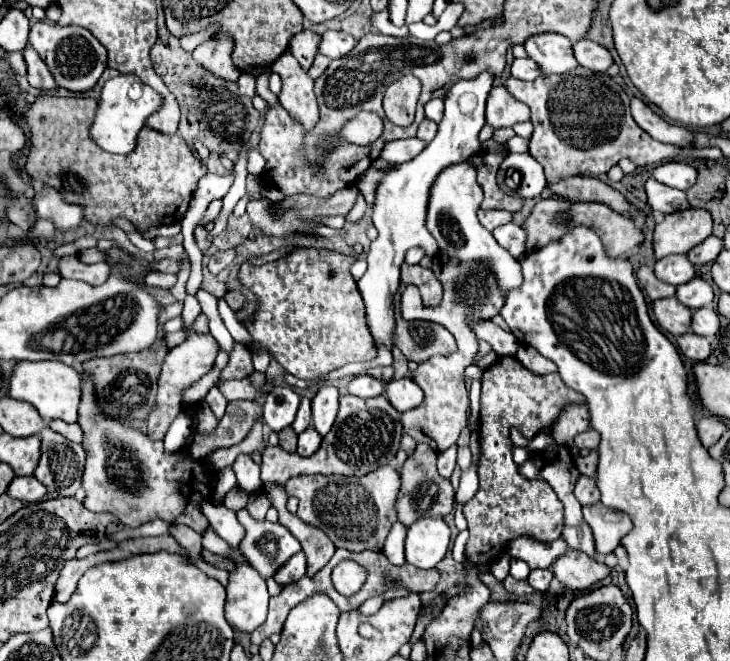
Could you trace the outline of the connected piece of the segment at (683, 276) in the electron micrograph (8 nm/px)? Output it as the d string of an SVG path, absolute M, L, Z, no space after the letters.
M669 255L655 263L655 275L663 283L677 287L677 285L691 281L697 275L697 271L695 271L693 263L689 263L687 255Z

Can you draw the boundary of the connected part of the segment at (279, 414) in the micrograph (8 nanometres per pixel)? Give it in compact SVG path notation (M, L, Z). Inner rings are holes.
M273 387L269 395L265 397L263 405L263 417L265 423L271 427L271 431L281 431L289 427L295 419L295 413L299 409L301 397L291 387Z

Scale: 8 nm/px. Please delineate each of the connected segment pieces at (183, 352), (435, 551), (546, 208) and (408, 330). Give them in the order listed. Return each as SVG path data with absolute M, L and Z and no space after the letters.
M191 335L185 343L173 347L169 351L169 355L165 357L165 363L163 363L163 371L159 375L159 391L157 391L157 399L155 399L155 405L153 405L153 411L149 413L147 417L147 425L149 425L149 437L159 441L165 437L171 421L181 413L181 411L189 411L181 405L181 393L183 389L187 389L193 381L199 381L205 373L211 371L211 365L215 361L219 353L219 345L217 341L213 339L213 335Z
M441 517L417 519L407 529L405 559L419 569L433 569L447 553L449 527Z
M543 199L535 205L533 213L527 217L523 229L527 231L527 251L535 251L537 247L545 247L551 241L561 239L569 229L573 229L575 225L591 225L595 229L595 233L601 237L605 251L611 257L619 257L623 253L627 253L629 249L637 247L643 243L643 231L637 227L637 223L631 217L623 217L621 213L613 211L611 207L603 205L603 203L567 203L567 199Z
M399 313L395 315L393 345L417 363L433 355L451 355L457 351L457 343L445 327L429 321L405 321Z

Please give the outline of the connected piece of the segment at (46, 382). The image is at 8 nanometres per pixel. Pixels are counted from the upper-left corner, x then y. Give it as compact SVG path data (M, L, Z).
M21 361L9 379L9 395L31 403L43 421L63 419L65 423L75 423L81 399L81 375L61 361Z

